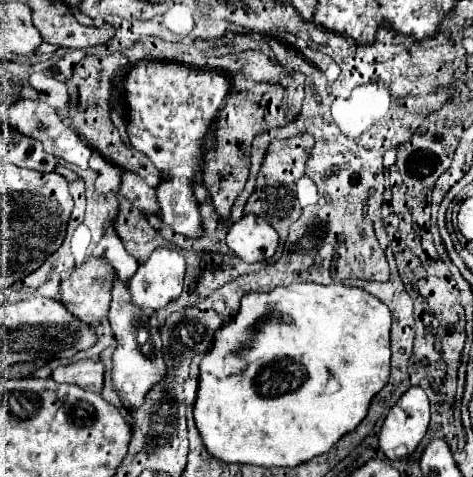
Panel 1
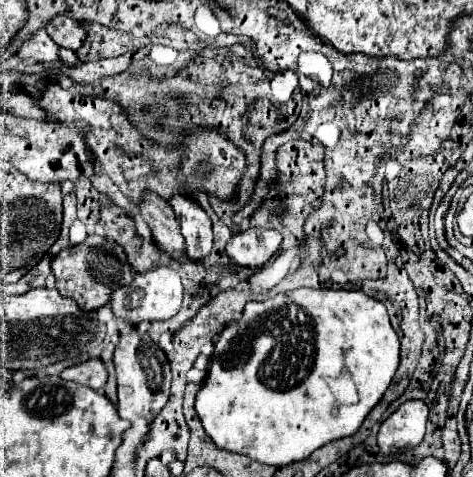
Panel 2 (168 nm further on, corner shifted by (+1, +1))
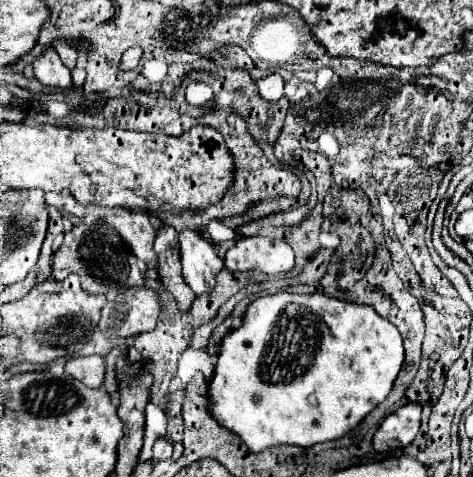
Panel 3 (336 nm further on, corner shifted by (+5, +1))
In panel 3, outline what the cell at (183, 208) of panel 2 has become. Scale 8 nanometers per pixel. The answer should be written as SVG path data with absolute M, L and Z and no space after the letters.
M183 231L179 235L183 279L195 295L209 293L215 287L215 277L225 269L223 259L215 253L209 241L195 231Z

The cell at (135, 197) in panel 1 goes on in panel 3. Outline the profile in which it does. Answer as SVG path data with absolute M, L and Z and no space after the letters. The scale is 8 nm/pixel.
M163 225L155 239L155 253L159 255L159 279L163 281L165 289L173 295L177 309L181 313L189 311L193 305L193 291L185 285L181 277L181 263L179 263L179 233L173 227Z

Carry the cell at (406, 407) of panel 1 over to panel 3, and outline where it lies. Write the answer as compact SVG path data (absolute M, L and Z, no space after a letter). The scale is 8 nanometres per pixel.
M407 403L399 407L377 429L373 437L375 451L407 447L419 433L419 423L421 423L421 405L419 403Z

